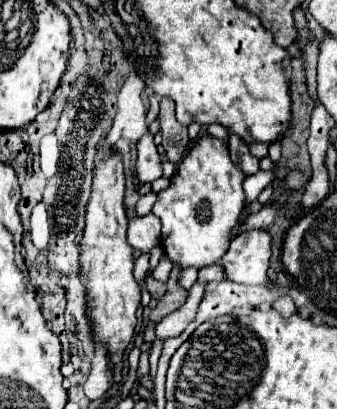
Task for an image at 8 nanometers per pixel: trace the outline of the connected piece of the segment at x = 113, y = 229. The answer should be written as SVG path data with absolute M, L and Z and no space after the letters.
M106 136L102 142L98 142L98 156L94 164L94 178L92 178L92 188L90 188L90 202L86 208L86 228L84 236L80 240L80 264L82 264L82 282L86 286L86 316L92 324L94 334L106 344L110 362L114 364L114 382L122 382L122 358L126 346L132 340L134 328L136 328L136 310L140 304L140 286L136 284L132 272L134 272L134 248L126 240L126 226L128 226L128 216L126 216L126 206L124 206L124 194L126 194L126 172L124 172L124 162L122 154L118 150L106 150Z

